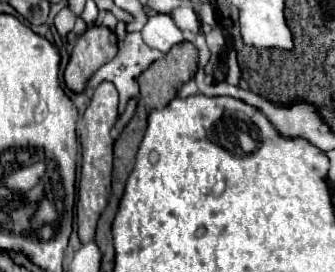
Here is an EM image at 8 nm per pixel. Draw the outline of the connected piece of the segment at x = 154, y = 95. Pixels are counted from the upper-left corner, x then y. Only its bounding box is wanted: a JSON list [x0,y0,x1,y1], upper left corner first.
[139,41,197,109]

